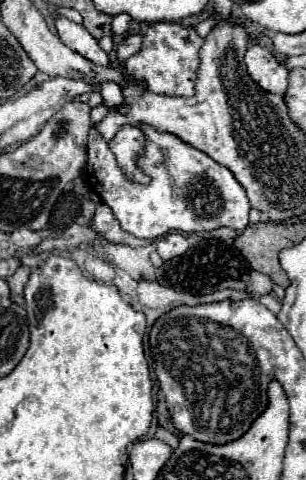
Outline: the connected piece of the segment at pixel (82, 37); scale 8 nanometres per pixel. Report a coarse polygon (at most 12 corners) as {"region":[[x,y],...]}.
{"region":[[60,16],[58,38],[86,60],[106,66],[108,54],[80,24]]}

